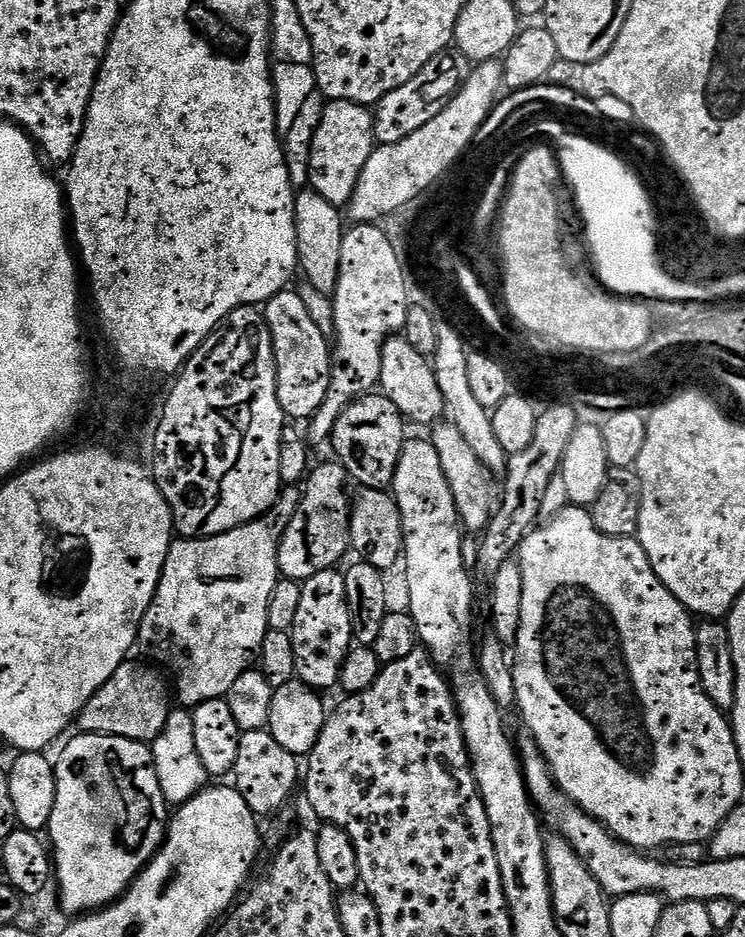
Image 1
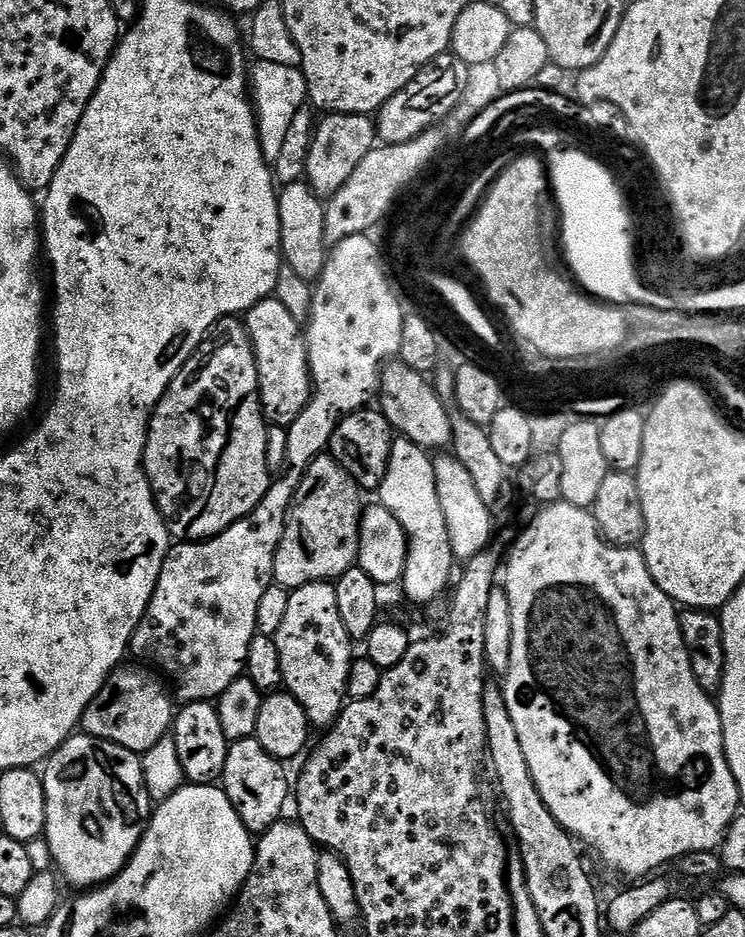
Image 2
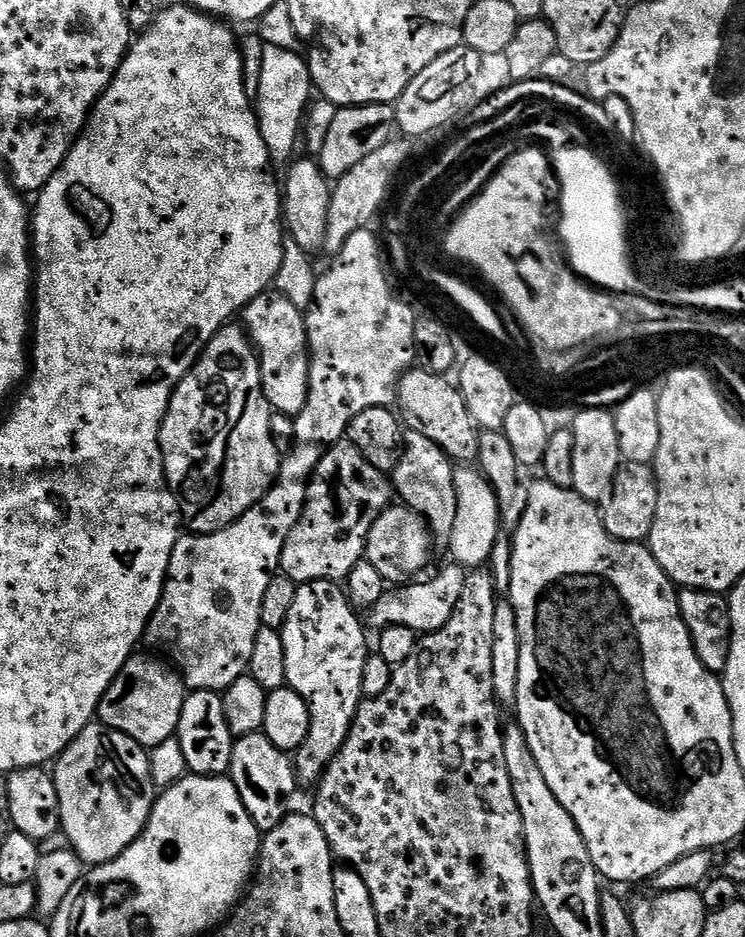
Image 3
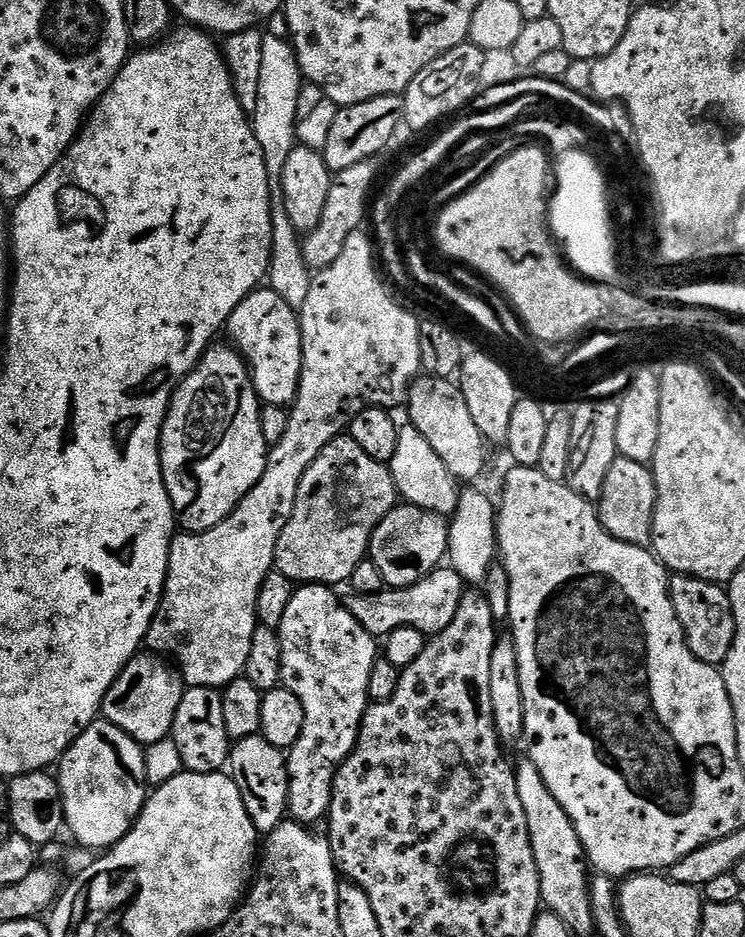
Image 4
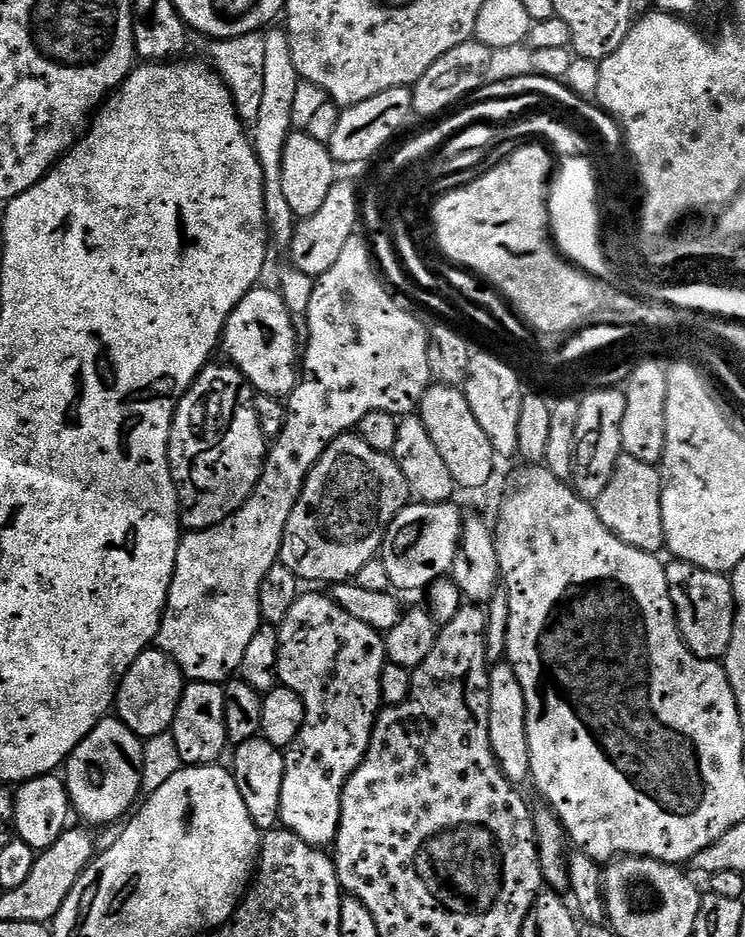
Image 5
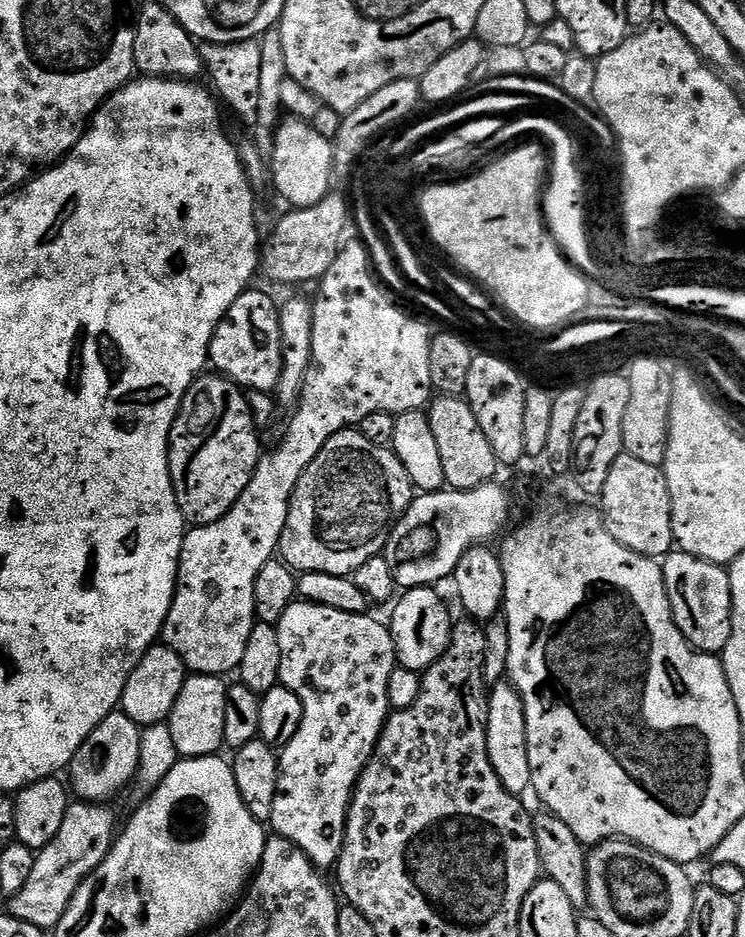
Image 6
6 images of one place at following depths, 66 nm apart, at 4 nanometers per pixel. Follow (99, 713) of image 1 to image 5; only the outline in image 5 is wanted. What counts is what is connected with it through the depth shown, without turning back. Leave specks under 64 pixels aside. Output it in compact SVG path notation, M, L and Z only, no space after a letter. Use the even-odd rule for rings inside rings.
M143 652L120 680L114 705L115 715L135 736L161 736L172 727L174 714L178 714L178 702L185 687L186 681L180 673L180 668L165 652Z

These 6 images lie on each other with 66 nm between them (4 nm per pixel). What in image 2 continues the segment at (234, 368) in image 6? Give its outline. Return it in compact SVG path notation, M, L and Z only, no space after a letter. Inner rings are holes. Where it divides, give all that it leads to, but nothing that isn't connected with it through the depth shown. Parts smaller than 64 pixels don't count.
M269 298L248 309L246 327L248 336L252 339L252 349L256 351L260 398L265 413L269 417L277 416L280 419L277 421L291 422L310 403L308 349L296 338L298 321L286 310L280 298Z

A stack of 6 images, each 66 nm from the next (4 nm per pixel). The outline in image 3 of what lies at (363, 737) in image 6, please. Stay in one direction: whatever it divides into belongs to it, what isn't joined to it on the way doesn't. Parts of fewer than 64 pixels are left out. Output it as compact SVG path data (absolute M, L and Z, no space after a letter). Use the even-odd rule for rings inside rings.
M310 580L307 584L297 587L290 618L286 618L283 628L280 629L282 646L286 646L287 687L296 691L308 703L310 710L310 730L306 734L306 742L302 742L302 746L294 753L296 778L301 785L316 786L324 779L324 771L328 768L329 762L335 758L342 742L346 742L350 734L350 726L364 696L364 678L370 664L370 655L368 656L368 640L364 637L365 625L361 617L359 620L356 616L359 616L357 609L353 608L347 591L339 583L330 580ZM298 620L316 620L320 623L308 634L307 628L298 623Z

